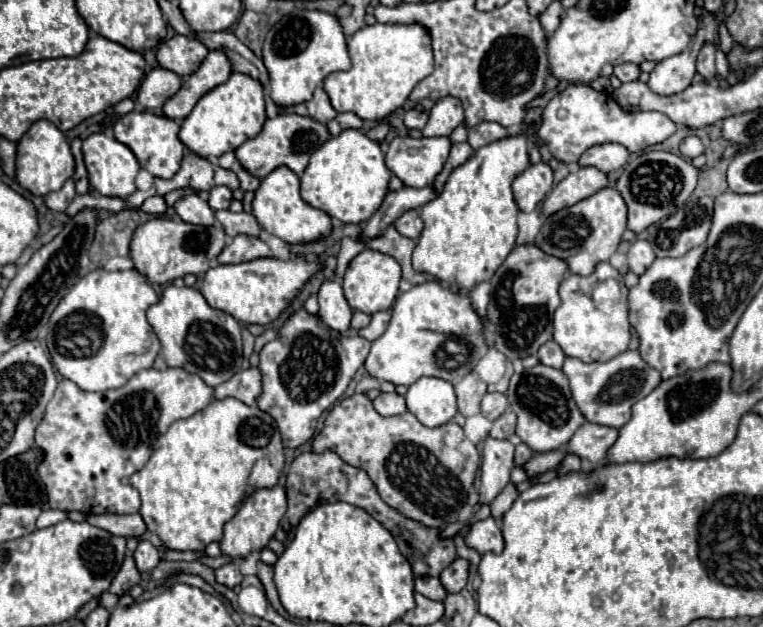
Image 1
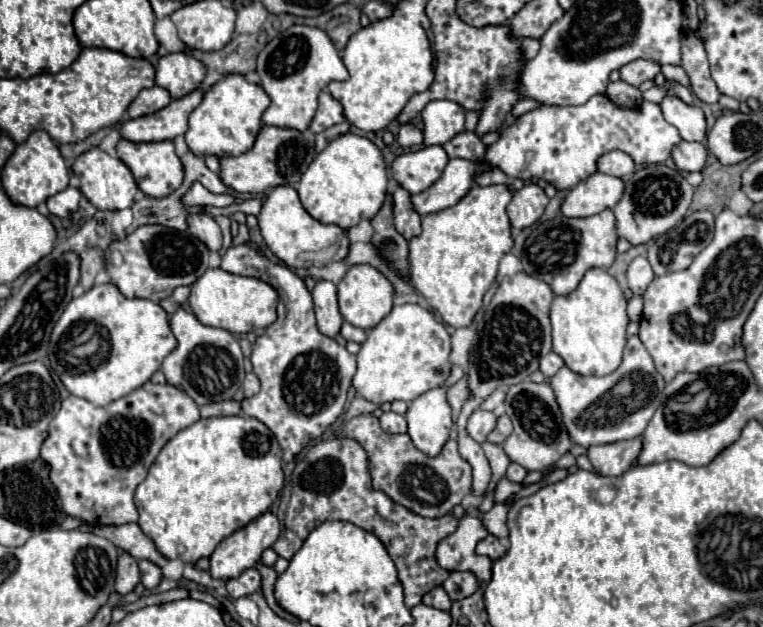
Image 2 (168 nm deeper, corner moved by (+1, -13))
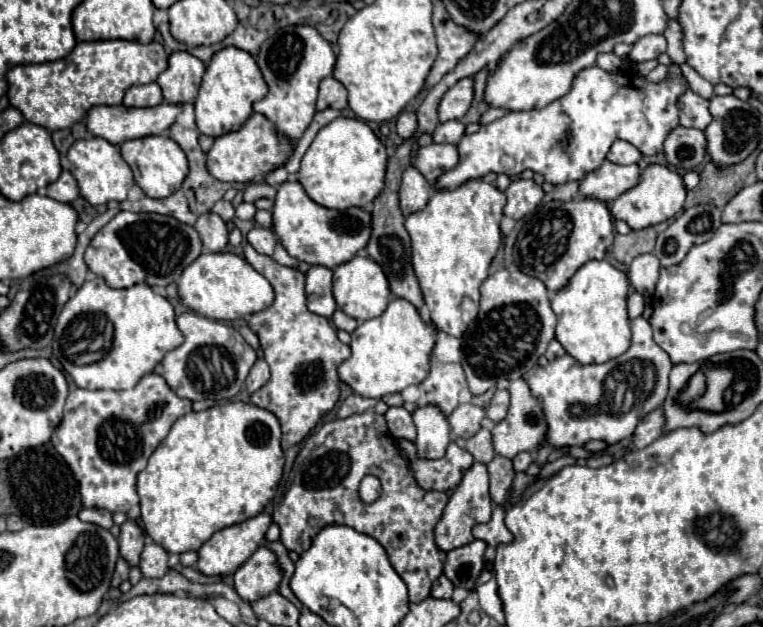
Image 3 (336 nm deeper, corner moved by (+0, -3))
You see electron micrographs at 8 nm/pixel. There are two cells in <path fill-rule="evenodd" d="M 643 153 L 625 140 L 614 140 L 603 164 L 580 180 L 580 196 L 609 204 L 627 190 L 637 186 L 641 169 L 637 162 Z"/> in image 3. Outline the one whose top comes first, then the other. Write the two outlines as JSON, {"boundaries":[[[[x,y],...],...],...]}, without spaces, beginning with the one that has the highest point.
{"boundaries":[[[[614,140],[611,144],[606,160],[615,164],[631,165],[641,160],[643,153],[633,144],[625,140]]],[[[605,159],[598,170],[589,172],[580,180],[580,196],[611,203],[639,184],[642,170],[637,165],[615,164]]]]}

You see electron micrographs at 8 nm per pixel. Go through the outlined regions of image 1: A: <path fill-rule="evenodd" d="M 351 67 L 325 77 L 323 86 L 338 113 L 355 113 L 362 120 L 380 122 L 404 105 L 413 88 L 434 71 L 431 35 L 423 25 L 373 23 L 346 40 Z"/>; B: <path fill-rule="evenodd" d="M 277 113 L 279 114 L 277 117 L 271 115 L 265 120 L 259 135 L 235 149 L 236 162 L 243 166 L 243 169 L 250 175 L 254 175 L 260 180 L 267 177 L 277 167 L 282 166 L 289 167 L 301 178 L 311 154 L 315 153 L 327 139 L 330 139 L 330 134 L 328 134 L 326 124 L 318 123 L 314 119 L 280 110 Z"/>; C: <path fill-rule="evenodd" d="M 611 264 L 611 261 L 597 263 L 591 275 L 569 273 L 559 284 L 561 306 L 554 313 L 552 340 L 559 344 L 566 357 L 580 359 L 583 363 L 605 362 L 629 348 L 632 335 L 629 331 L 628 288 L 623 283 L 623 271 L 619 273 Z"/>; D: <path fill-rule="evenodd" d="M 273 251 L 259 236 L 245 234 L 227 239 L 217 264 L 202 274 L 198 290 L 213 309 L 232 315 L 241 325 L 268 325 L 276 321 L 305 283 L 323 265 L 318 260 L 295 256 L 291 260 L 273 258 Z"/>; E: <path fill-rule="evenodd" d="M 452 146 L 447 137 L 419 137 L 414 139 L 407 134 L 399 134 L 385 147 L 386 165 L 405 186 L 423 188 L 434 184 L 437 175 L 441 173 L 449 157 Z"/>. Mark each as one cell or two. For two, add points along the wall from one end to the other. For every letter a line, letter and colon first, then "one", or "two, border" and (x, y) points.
A: one
B: one
C: one
D: two, border (272, 258), (264, 256), (238, 263), (217, 263)
E: one

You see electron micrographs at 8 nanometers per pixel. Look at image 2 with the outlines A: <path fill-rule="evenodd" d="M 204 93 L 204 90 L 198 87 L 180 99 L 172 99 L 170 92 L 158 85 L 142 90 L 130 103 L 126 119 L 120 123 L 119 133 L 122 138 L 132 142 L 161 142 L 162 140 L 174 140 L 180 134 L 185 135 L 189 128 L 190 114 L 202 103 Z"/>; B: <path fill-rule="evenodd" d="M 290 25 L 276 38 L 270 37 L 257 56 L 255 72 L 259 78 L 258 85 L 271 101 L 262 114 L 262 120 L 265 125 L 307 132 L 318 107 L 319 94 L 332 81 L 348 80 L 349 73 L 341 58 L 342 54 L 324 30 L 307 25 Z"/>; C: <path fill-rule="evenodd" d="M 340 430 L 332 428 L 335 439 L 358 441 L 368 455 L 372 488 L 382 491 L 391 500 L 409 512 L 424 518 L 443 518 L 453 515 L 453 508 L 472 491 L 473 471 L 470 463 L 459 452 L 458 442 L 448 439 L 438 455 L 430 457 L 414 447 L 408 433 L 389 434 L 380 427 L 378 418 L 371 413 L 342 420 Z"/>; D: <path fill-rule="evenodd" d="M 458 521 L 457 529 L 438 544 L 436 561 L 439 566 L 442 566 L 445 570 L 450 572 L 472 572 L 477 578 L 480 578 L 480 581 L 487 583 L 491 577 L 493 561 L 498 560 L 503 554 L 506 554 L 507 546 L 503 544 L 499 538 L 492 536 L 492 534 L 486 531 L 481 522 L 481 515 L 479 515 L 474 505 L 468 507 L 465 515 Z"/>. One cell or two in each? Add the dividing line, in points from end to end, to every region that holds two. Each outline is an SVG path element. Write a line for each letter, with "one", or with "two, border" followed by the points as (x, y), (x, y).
A: two, border (173, 99), (164, 107), (152, 113), (134, 118), (126, 118)
B: one
C: one
D: two, border (488, 535), (474, 549), (480, 555), (485, 555), (492, 561)

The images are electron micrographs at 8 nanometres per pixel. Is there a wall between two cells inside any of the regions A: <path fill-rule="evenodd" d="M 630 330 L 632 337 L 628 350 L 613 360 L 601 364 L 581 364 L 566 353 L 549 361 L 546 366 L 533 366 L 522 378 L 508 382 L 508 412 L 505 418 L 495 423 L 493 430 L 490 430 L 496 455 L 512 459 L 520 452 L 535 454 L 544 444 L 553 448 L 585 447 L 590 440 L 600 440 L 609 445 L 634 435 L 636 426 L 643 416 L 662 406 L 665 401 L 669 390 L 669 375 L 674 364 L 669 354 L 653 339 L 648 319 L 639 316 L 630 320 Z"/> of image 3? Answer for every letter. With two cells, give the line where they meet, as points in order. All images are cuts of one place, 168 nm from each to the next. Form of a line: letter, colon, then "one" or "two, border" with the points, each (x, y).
A: two, border (521, 379), (526, 383), (528, 390), (541, 406), (546, 424), (542, 445)

